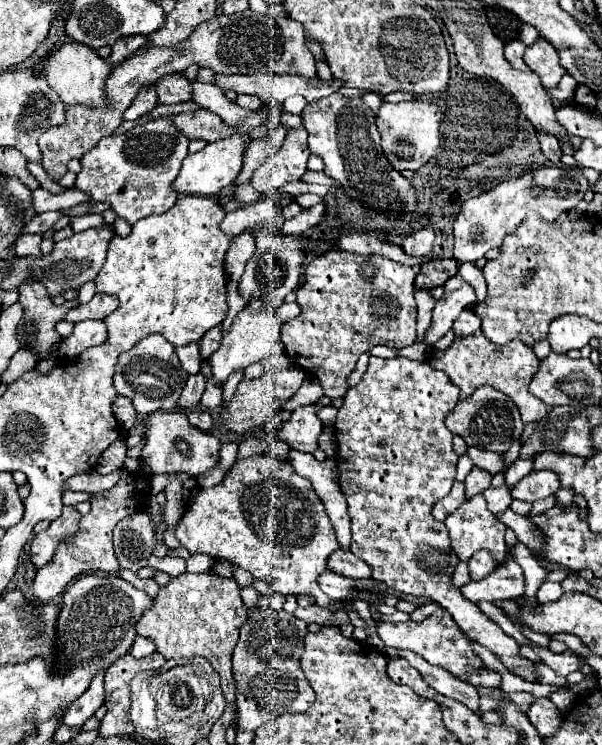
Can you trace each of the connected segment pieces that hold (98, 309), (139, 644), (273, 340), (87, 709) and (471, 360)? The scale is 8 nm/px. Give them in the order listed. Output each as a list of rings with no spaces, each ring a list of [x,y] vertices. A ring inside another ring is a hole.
[[[95,293],[95,297],[87,303],[87,305],[79,305],[67,311],[65,321],[71,323],[79,323],[85,319],[105,319],[107,315],[111,315],[117,309],[119,301],[115,295],[107,295],[107,293]]]
[[[137,635],[137,639],[135,639],[135,643],[133,643],[133,647],[131,647],[131,653],[135,655],[135,657],[147,657],[147,655],[151,655],[155,651],[155,645],[151,643],[151,641],[147,641],[145,637],[139,637]]]
[[[247,303],[245,309],[235,317],[231,329],[223,335],[223,343],[221,343],[219,351],[215,351],[215,355],[211,355],[211,359],[209,359],[215,381],[219,385],[223,385],[235,369],[245,369],[259,359],[269,361],[273,357],[285,355],[283,343],[279,339],[281,325],[283,325],[283,321],[275,315],[273,307],[267,307],[263,303]]]
[[[99,671],[99,675],[95,675],[95,679],[91,681],[89,689],[79,699],[75,699],[75,703],[71,703],[67,715],[63,717],[65,725],[81,727],[103,705],[103,675],[105,671]]]
[[[475,331],[467,337],[455,337],[455,341],[443,351],[431,347],[431,351],[427,353],[427,363],[449,375],[449,379],[461,389],[461,399],[467,399],[473,395],[475,389],[489,385],[513,399],[523,423],[541,421],[549,413],[545,403],[528,391],[528,385],[538,371],[540,360],[533,353],[533,349],[527,347],[521,339],[515,339],[507,345],[495,345],[483,335],[483,331]]]

